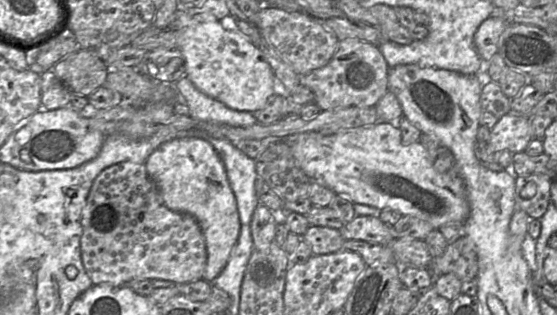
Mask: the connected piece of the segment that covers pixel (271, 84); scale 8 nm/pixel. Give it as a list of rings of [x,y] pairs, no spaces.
[[[223,20],[207,21],[181,29],[180,50],[185,58],[186,76],[206,95],[238,110],[255,112],[263,109],[275,93],[275,75],[263,52]]]

